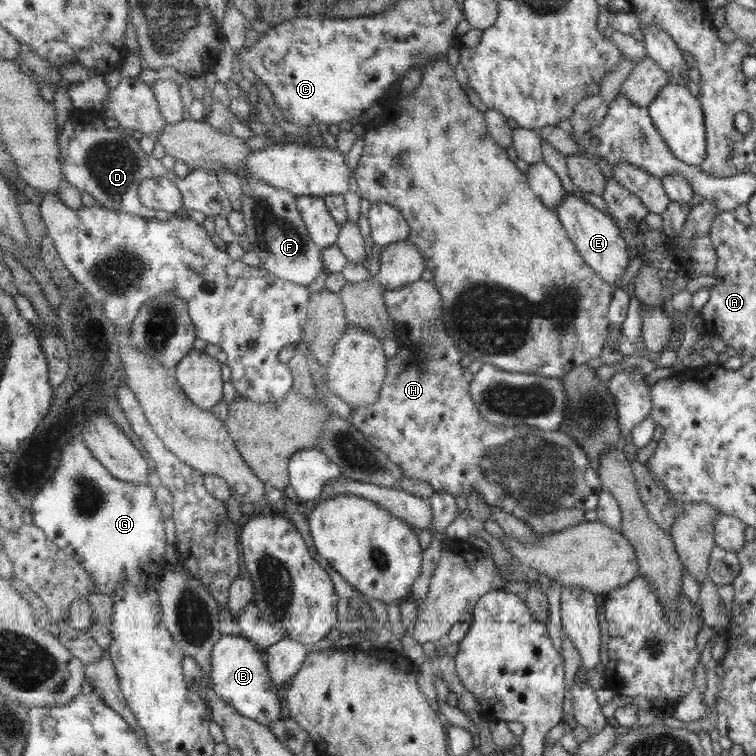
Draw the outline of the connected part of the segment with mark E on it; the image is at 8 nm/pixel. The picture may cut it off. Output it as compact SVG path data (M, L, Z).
M567 193L554 208L554 211L563 224L568 239L573 243L573 247L585 261L585 264L589 265L589 268L594 270L601 277L601 280L608 282L611 286L617 279L623 281L625 278L623 271L629 262L630 247L621 238L612 219L605 212L601 212L596 201L586 202L572 193Z

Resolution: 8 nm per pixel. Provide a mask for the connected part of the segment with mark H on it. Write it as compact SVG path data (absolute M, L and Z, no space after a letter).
M420 280L414 282L412 285L406 286L401 289L391 290L384 289L384 299L387 310L394 320L394 336L393 339L397 342L397 353L396 355L388 360L388 376L385 379L383 389L380 390L380 397L376 404L369 406L356 406L351 408L351 421L364 435L368 438L375 447L385 452L389 459L397 463L403 471L405 471L405 477L409 479L416 479L418 481L426 481L431 485L435 492L445 491L453 496L463 496L465 494L467 498L473 491L477 491L479 495L483 495L483 499L493 508L499 506L499 509L511 514L515 519L519 521L525 521L525 519L531 517L531 515L539 515L540 513L549 513L557 511L559 509L578 509L584 511L594 510L597 504L597 495L600 492L600 481L596 476L596 472L591 469L587 456L577 443L563 431L544 431L539 430L529 425L521 426L505 426L496 425L490 423L488 419L481 414L479 407L473 400L470 385L474 374L466 368L465 362L461 362L463 354L458 344L453 340L452 335L449 334L448 326L444 319L444 302L442 294L437 288L436 283L431 280Z

